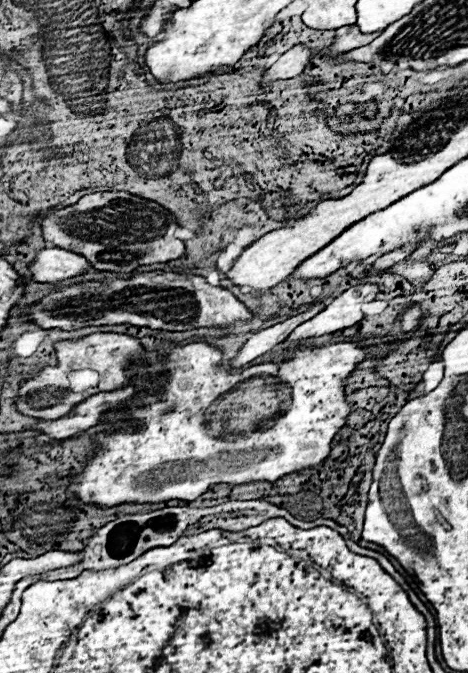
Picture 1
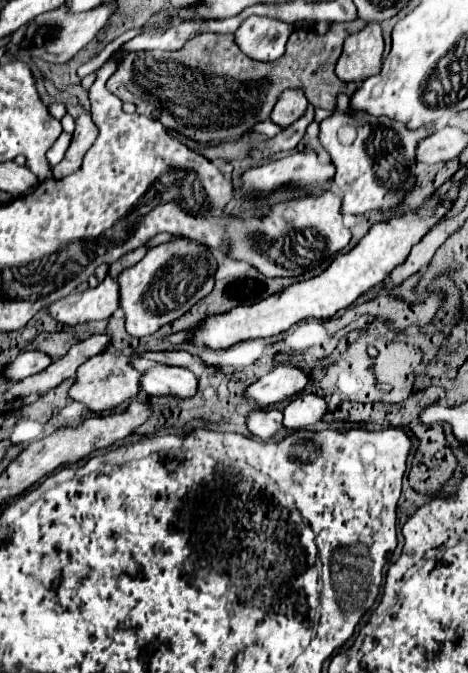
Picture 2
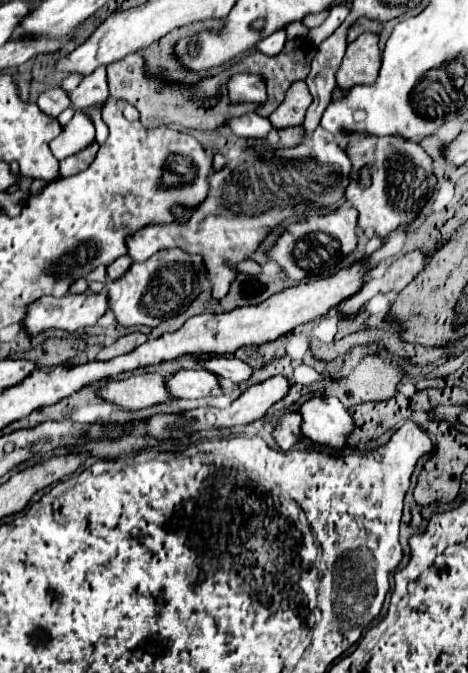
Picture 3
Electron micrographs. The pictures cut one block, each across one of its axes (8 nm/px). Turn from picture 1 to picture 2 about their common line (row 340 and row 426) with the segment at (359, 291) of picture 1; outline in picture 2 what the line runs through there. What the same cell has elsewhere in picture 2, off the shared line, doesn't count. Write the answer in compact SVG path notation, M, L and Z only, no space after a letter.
M302 394L282 408L286 430L298 430L316 424L326 414L326 402L316 394Z

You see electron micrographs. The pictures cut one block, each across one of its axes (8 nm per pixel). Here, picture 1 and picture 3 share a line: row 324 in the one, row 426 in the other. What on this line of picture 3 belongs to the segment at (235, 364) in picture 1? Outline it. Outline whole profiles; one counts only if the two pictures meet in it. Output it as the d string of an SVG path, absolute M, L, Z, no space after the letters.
M288 412L276 420L276 428L274 428L272 436L282 450L290 450L300 442L300 438L302 438L300 422L302 420L300 420L298 412Z

